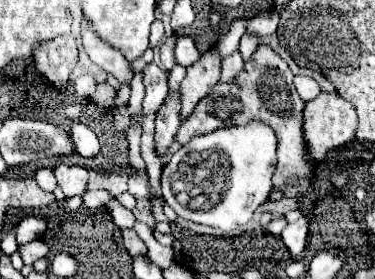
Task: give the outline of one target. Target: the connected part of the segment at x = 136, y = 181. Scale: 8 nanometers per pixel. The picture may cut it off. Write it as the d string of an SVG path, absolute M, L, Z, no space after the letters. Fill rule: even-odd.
M147 173L131 175L128 180L128 191L136 200L150 199L151 187L149 187Z

